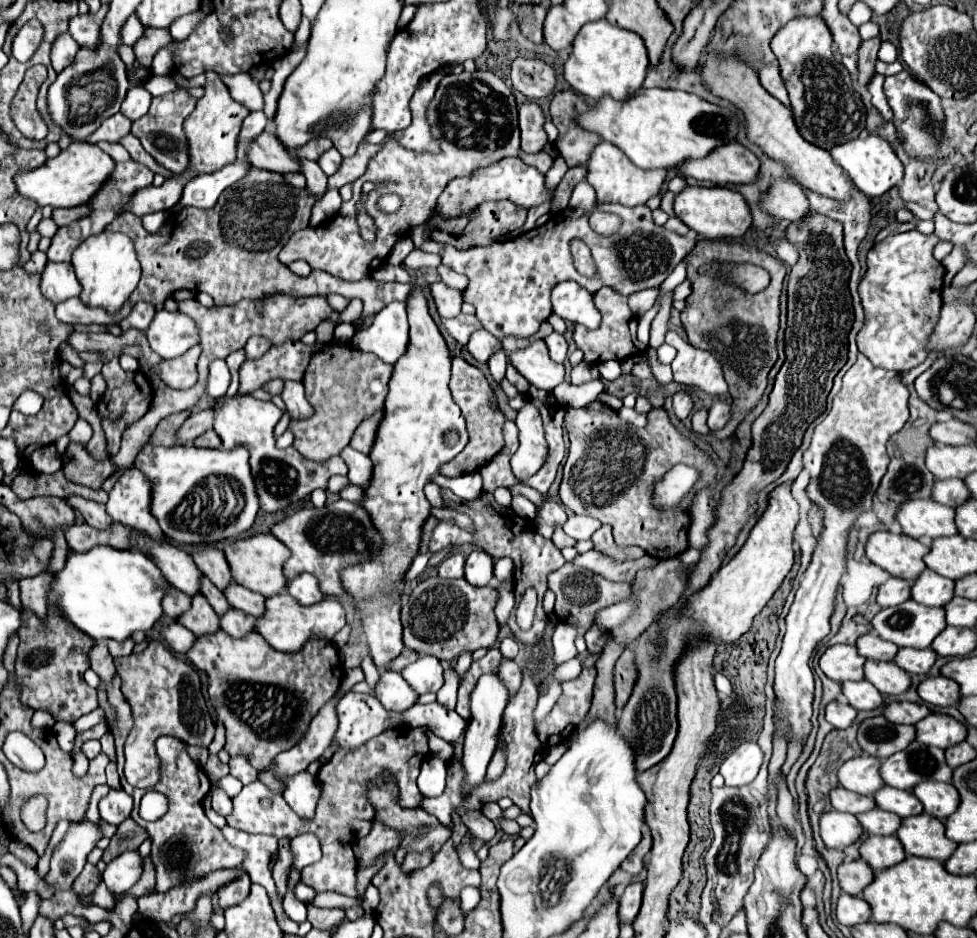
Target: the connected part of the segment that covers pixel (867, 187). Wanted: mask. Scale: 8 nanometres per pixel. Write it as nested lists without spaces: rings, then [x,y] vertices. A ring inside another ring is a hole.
[[[878,134],[858,136],[850,142],[834,146],[830,154],[834,162],[838,162],[846,170],[846,174],[852,178],[856,188],[868,196],[882,196],[884,192],[888,192],[892,186],[896,186],[904,178],[904,168],[902,168],[900,158],[890,148],[890,142]]]

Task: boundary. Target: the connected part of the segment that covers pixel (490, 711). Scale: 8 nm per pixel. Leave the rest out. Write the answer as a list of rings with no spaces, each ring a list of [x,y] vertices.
[[[482,674],[470,694],[470,722],[466,728],[466,740],[464,740],[464,756],[462,764],[466,768],[466,792],[474,786],[478,786],[486,778],[486,768],[490,764],[490,758],[496,750],[496,734],[498,724],[502,720],[502,712],[508,704],[508,688],[504,680],[498,674]]]

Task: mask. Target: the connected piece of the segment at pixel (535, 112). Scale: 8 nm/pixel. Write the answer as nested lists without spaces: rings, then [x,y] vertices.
[[[520,104],[520,132],[522,132],[522,150],[524,152],[540,152],[544,144],[548,144],[548,136],[544,132],[544,114],[536,104]]]

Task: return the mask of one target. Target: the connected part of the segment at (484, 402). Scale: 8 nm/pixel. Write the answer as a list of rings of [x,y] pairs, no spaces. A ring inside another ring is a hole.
[[[452,358],[450,390],[452,390],[454,402],[460,406],[460,410],[466,418],[466,428],[470,434],[468,446],[454,460],[450,460],[450,464],[442,466],[442,476],[454,478],[454,476],[462,476],[462,474],[480,470],[486,462],[492,460],[492,456],[496,456],[504,448],[502,428],[506,422],[506,414],[500,408],[494,408],[494,390],[488,384],[488,380],[484,378],[484,374],[462,358]]]

